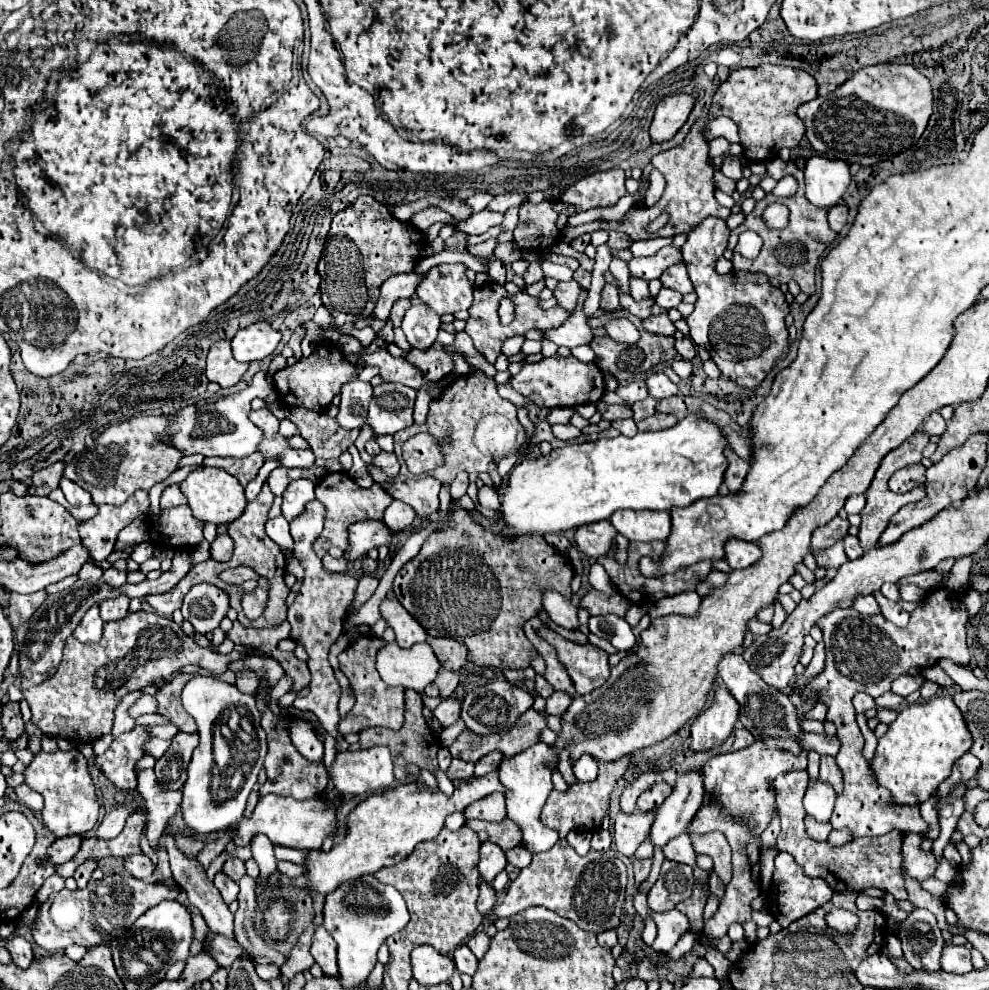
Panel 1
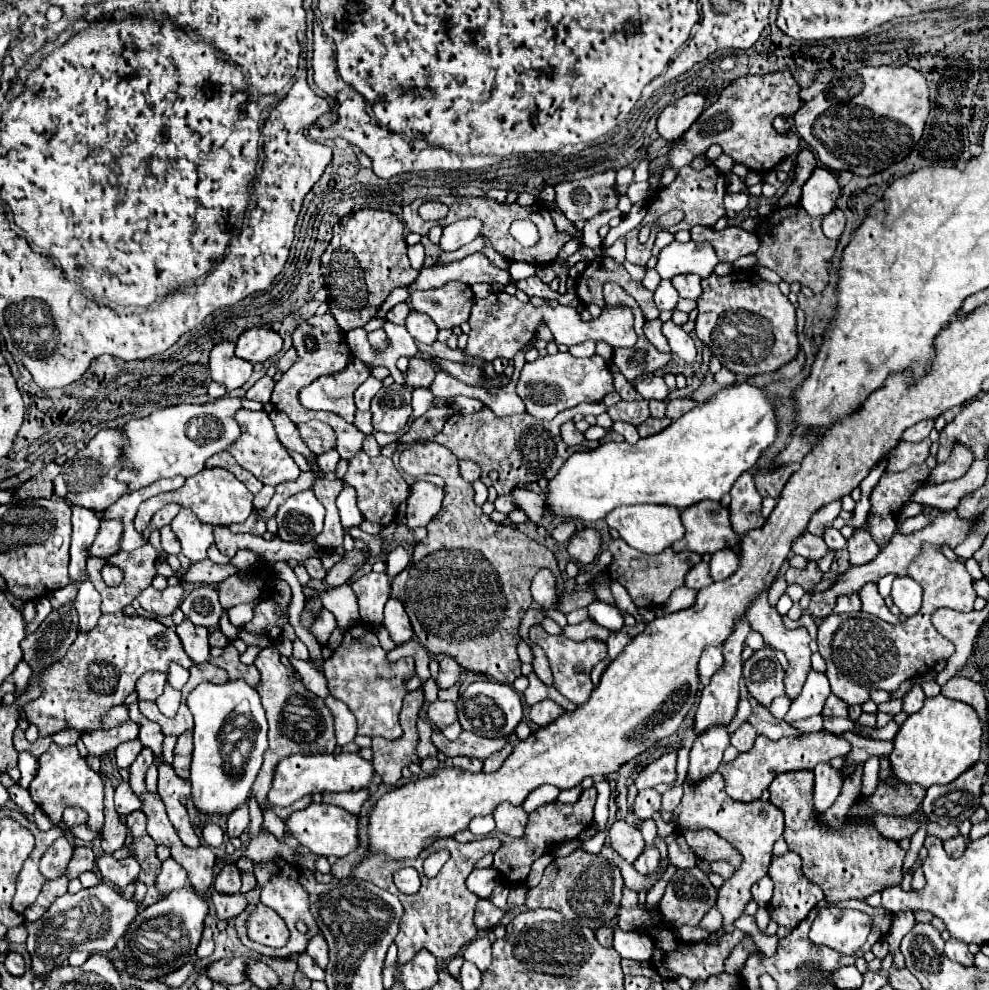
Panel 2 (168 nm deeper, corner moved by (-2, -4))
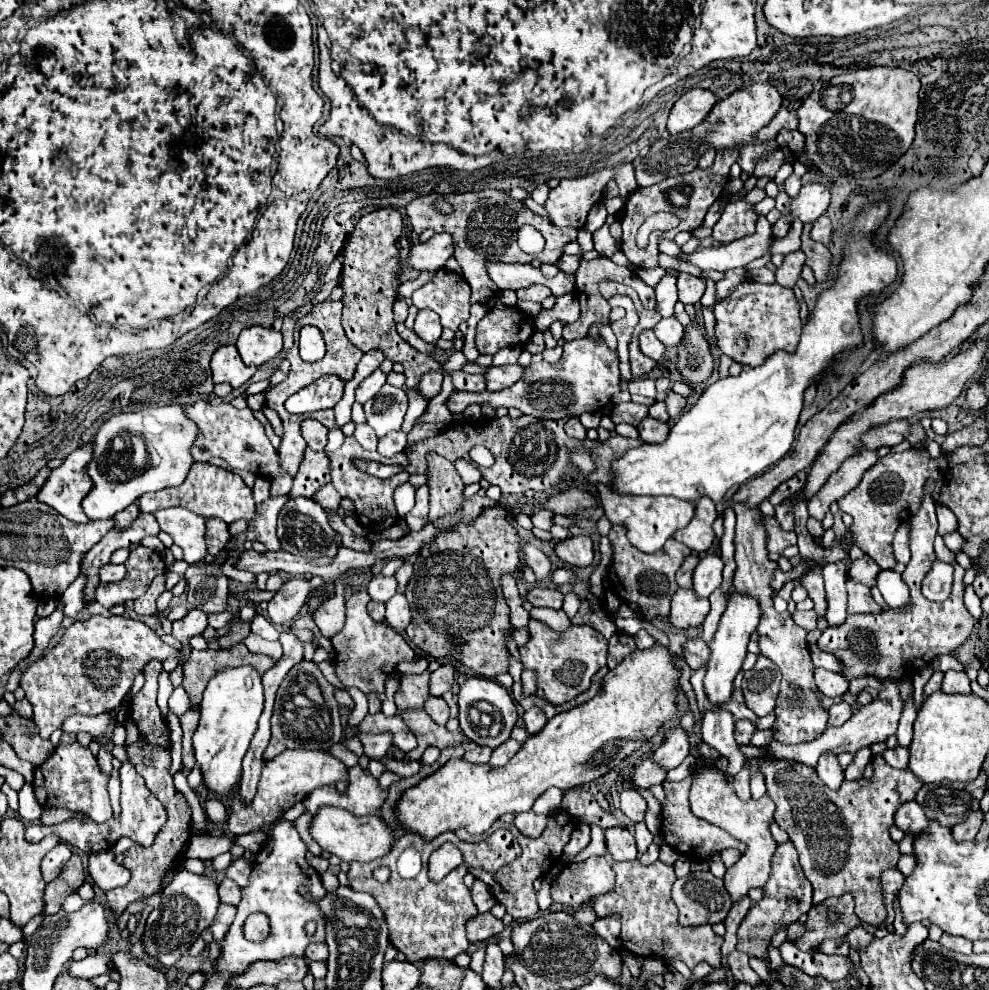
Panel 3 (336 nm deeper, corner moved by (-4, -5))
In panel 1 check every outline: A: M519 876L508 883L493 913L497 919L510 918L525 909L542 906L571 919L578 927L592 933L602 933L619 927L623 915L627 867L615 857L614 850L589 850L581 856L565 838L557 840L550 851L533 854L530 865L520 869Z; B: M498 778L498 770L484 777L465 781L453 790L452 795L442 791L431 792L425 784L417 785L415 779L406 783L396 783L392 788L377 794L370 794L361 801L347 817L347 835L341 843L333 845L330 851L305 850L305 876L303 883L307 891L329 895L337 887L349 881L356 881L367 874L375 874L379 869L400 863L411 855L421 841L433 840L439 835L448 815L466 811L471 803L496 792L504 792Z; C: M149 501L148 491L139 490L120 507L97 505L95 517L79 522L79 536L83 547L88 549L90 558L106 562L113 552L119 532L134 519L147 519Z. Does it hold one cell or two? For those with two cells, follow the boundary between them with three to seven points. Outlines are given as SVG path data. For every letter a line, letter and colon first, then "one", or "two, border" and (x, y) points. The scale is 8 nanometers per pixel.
A: one
B: one
C: one

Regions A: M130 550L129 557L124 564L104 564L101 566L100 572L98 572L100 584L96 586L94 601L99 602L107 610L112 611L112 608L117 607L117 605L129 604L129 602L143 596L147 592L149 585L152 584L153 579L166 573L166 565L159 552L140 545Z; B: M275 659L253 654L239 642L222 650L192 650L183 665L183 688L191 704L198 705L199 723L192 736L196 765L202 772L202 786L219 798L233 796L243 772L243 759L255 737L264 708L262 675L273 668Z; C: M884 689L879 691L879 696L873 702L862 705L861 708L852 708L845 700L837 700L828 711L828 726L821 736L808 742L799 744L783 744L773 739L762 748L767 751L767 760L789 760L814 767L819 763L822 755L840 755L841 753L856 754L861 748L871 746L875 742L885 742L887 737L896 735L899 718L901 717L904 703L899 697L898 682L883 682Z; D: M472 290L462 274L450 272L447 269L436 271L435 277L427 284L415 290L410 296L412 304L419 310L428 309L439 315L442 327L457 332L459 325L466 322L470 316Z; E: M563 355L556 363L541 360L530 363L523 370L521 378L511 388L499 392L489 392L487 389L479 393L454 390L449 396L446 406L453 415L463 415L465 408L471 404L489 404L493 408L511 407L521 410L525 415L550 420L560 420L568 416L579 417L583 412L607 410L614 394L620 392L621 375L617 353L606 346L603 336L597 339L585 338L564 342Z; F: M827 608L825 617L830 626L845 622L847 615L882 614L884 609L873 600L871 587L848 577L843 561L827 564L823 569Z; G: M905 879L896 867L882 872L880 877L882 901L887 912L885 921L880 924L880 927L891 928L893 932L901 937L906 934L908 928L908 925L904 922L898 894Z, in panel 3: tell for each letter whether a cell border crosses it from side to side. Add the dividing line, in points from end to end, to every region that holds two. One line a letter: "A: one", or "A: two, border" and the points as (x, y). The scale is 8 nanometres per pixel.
A: two, border (124, 564), (126, 573), (123, 579), (110, 583), (100, 582)
B: two, border (261, 675), (249, 665), (223, 668), (208, 680), (201, 693), (199, 704)
C: two, border (855, 709), (848, 720), (841, 725), (828, 725)
D: one
E: one
F: two, border (849, 578), (845, 581), (847, 595), (846, 611), (848, 614)
G: two, border (897, 892), (892, 900), (893, 919), (891, 927)

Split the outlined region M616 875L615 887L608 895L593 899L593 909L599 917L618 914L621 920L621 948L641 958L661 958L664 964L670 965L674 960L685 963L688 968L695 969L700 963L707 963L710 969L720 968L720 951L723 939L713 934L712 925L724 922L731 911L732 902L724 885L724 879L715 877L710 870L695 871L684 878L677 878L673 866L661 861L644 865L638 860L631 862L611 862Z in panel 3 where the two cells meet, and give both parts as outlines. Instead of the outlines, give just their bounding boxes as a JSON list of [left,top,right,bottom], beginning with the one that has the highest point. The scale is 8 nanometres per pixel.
[[593,860,723,969],[672,870,732,927]]

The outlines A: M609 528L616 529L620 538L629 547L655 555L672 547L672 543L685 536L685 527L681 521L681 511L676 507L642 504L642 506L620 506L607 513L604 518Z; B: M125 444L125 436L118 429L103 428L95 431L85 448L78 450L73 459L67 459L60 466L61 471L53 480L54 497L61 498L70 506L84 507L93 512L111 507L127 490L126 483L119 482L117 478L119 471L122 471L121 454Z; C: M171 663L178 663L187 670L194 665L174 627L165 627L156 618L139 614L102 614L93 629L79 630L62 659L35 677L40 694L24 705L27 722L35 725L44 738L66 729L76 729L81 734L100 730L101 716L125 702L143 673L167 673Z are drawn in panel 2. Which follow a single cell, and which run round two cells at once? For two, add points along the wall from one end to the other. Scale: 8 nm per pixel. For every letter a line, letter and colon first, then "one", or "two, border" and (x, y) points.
A: one
B: one
C: one

